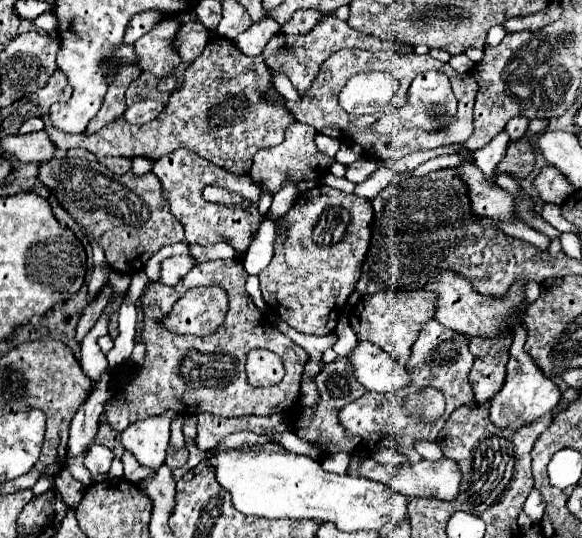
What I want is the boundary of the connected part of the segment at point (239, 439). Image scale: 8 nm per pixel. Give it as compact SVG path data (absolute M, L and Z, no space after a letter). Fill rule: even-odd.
M239 431L228 435L225 441L218 444L218 449L240 447L242 445L264 445L264 443L278 443L263 435L256 435L250 431Z

